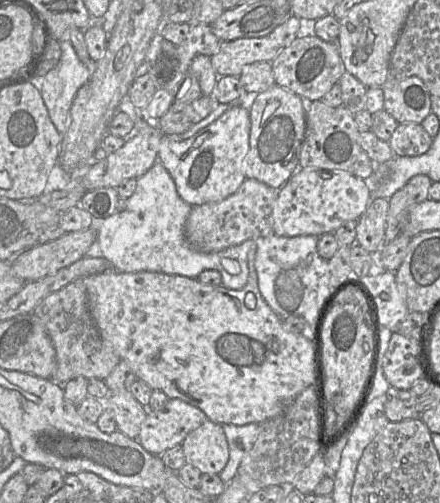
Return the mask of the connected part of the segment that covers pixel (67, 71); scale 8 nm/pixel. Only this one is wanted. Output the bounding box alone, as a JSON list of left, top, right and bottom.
[32,41,90,134]

